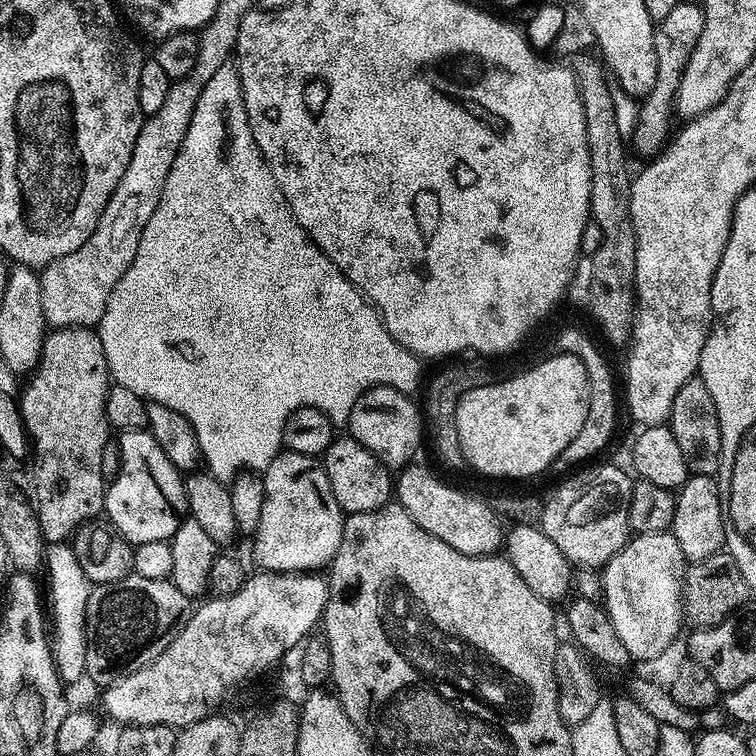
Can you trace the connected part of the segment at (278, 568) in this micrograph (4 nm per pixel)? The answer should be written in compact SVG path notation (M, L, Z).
M284 450L263 469L262 479L264 501L256 531L251 537L252 556L260 563L259 567L266 572L312 574L320 570L320 567L323 569L331 565L334 554L342 542L346 516L341 512L338 502L334 502L334 494L330 494L330 482L324 473L323 463L315 456Z

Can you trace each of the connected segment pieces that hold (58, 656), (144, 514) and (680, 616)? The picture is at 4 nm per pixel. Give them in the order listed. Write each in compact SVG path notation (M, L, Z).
M65 542L62 544L48 544L45 553L45 567L48 568L48 594L46 590L46 596L52 599L52 618L50 614L50 622L54 624L55 632L52 632L52 659L56 662L56 671L61 674L67 674L67 672L77 672L77 674L83 673L84 667L86 666L86 630L84 627L86 626L86 602L90 598L90 594L92 593L92 589L94 587L92 581L86 578L86 574L82 574L82 565L79 564L78 558L74 554L74 550L72 549L71 543Z
M121 432L118 439L120 469L104 489L103 515L107 523L133 546L142 542L171 541L188 511L184 476L174 462L166 458L162 446L158 446L151 432Z
M671 531L635 533L624 548L603 565L602 603L633 661L656 660L675 642L680 624L685 623L685 567L684 555L678 550Z

